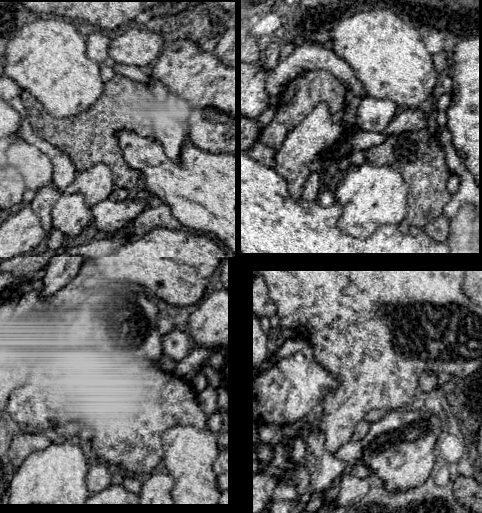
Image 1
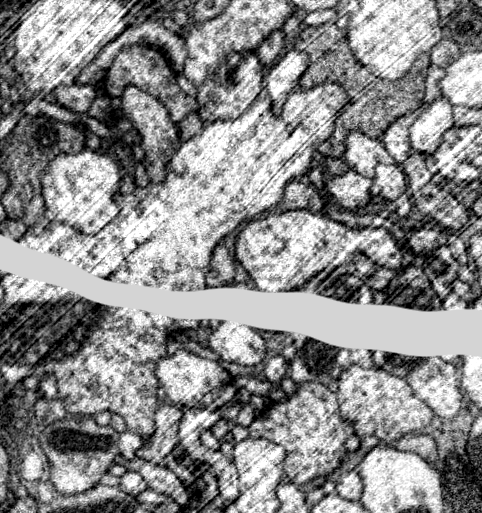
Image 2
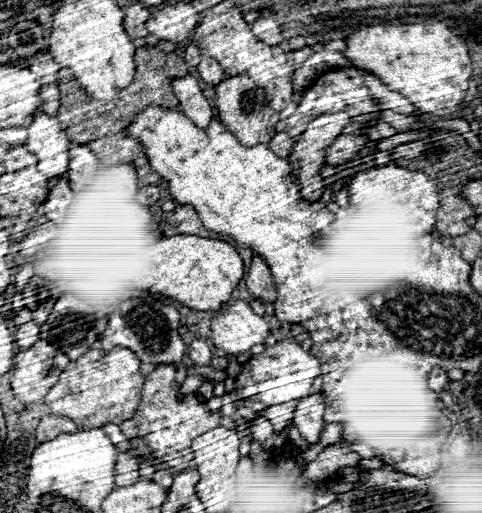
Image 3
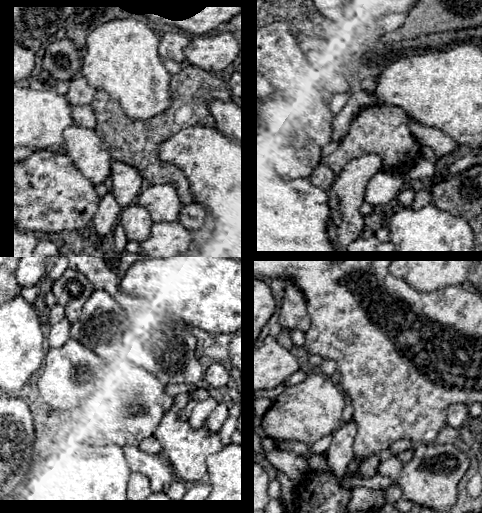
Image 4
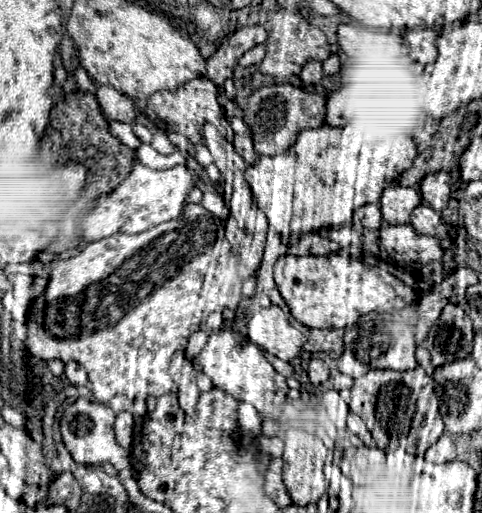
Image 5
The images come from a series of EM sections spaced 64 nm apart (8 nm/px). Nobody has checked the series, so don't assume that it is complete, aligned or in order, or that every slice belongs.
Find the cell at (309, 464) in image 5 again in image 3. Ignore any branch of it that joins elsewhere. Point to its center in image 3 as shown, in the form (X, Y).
(216, 454)

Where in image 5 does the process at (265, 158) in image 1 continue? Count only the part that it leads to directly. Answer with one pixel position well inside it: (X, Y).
(246, 149)

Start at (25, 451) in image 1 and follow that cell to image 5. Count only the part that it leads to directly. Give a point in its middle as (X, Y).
(444, 450)

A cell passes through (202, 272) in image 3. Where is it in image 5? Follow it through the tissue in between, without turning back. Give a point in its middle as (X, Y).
(324, 293)

